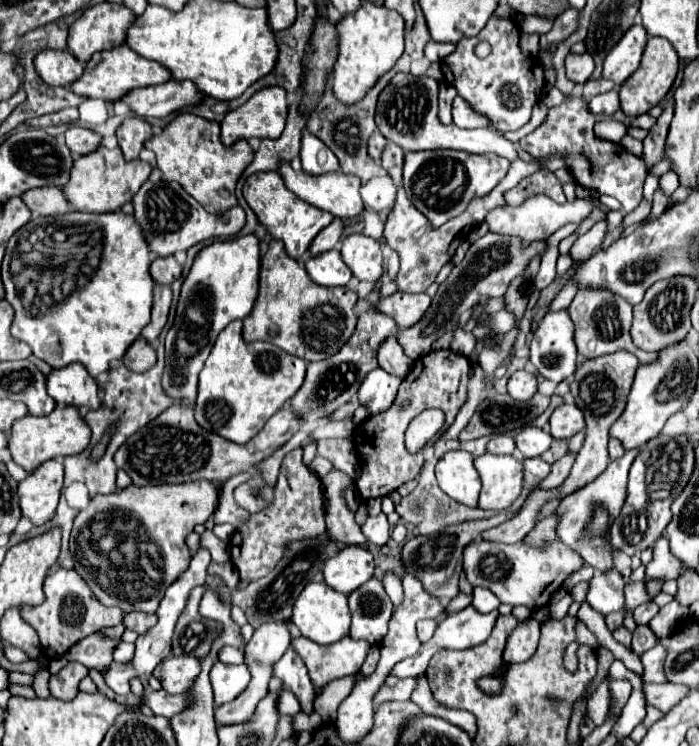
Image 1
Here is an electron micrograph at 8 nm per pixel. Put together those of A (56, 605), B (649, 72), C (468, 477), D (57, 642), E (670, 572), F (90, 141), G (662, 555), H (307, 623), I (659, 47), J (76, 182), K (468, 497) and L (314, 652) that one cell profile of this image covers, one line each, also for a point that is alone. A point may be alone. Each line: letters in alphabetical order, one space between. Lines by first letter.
A D
B I
C K
E G
F
H
J
L

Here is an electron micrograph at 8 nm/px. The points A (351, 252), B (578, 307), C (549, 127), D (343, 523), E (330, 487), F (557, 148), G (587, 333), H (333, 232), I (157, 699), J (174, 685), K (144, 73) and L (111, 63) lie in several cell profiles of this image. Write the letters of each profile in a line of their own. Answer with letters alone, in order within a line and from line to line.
A
B G
C F
D E
H
I
J
K L

